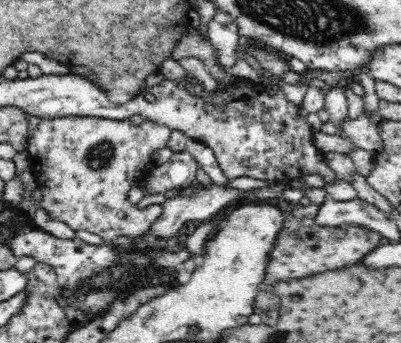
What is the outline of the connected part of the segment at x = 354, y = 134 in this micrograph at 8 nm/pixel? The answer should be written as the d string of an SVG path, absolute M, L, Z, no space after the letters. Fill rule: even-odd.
M361 114L354 120L346 118L341 129L355 147L365 149L373 155L382 152L382 138L378 134L377 125L372 124L366 114Z

